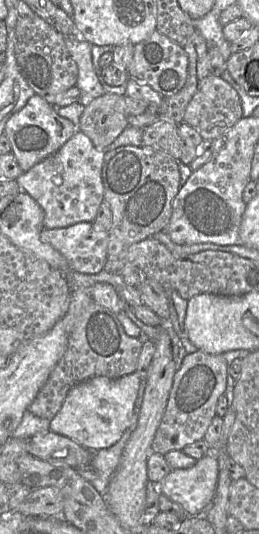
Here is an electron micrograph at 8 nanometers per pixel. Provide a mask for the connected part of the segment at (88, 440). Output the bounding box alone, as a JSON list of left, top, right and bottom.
[50,372,141,452]

